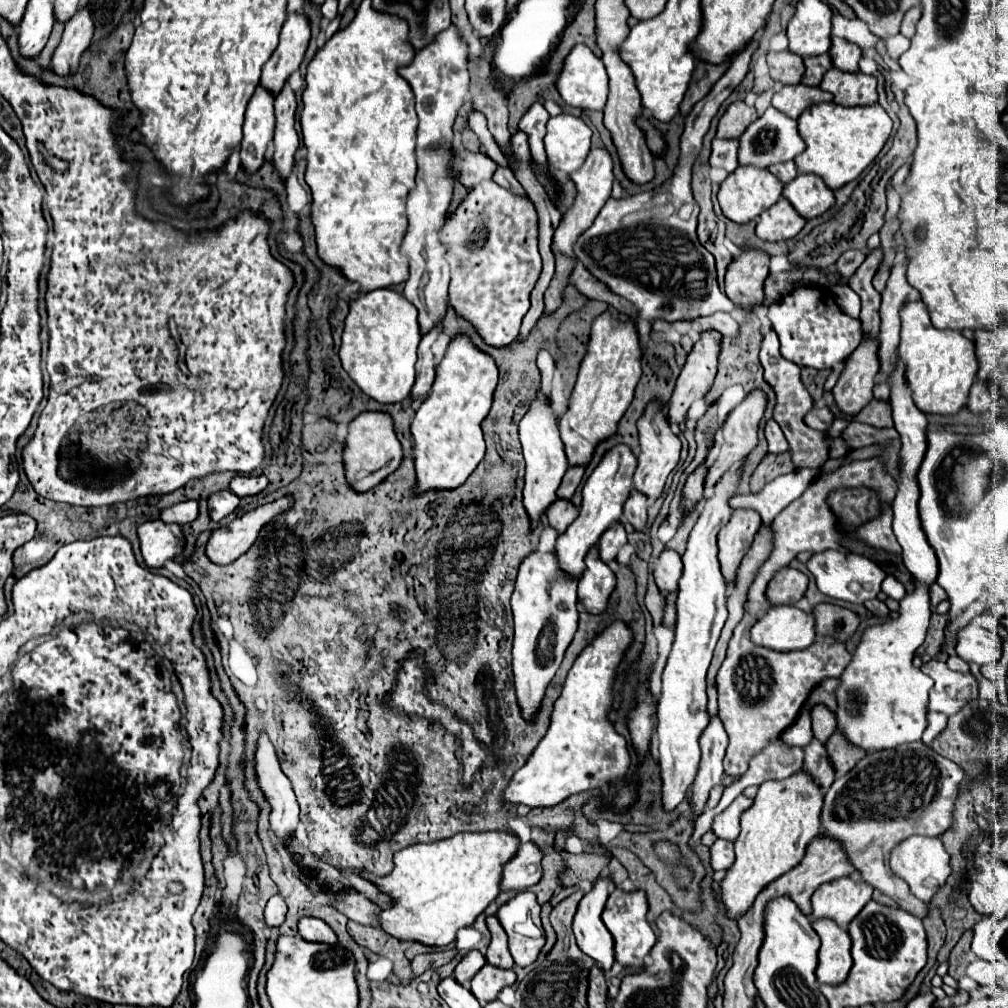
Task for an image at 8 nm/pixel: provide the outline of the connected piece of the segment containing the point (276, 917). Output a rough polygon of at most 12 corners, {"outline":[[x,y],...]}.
{"outline":[[271,896],[265,906],[267,926],[279,926],[287,914],[285,898]]}

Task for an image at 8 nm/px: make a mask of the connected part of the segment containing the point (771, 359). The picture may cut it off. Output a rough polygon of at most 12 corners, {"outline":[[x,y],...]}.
{"outline":[[773,330],[763,338],[765,380],[777,394],[773,420],[797,468],[829,460],[823,434],[803,420],[813,398],[797,364],[781,358]]}

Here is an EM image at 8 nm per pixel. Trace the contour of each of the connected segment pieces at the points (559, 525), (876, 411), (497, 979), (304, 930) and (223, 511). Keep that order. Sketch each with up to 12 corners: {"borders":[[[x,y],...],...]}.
{"borders":[[[557,498],[545,518],[557,532],[577,518],[571,500]],[[873,400],[855,420],[877,426],[893,426],[887,400]],[[485,964],[471,980],[481,1004],[497,1000],[513,986],[513,970]],[[301,918],[299,934],[309,942],[337,944],[321,918]],[[229,490],[209,496],[209,516],[219,522],[229,516],[239,498]]]}

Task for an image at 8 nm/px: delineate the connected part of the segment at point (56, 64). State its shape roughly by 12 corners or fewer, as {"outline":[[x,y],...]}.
{"outline":[[83,4],[65,24],[53,54],[53,70],[75,72],[79,56],[91,44],[95,24]]}

